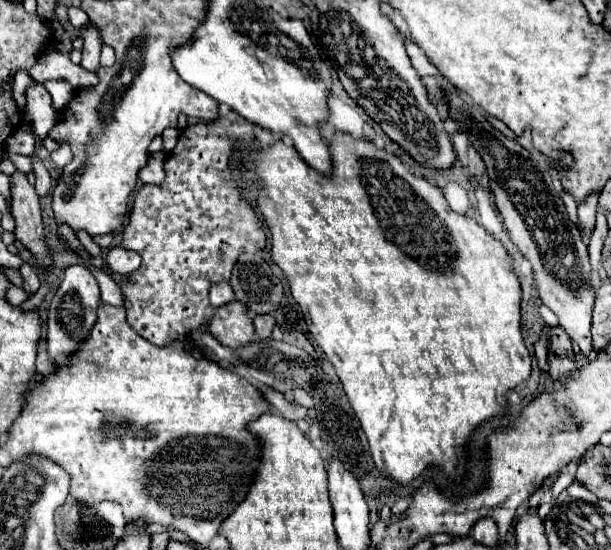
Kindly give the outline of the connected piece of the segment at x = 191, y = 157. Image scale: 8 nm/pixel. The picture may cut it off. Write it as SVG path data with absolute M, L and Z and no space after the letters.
M229 111L213 123L191 123L181 135L177 147L165 159L165 183L163 185L143 185L135 197L135 205L125 227L123 247L133 249L143 257L137 271L129 275L129 283L121 285L127 299L127 321L129 325L147 341L155 345L167 345L175 339L183 339L187 331L195 331L201 323L209 321L215 313L209 303L209 287L213 283L229 281L231 269L241 253L257 253L265 247L265 231L257 219L253 207L241 197L239 185L229 173L229 159L233 147L245 143L253 147L253 131L249 123Z

